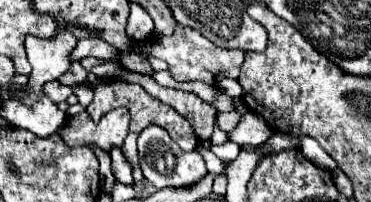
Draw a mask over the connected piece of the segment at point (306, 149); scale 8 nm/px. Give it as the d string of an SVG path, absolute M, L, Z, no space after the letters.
M304 135L304 137L298 137L300 139L300 151L304 153L304 157L308 157L308 161L312 161L314 165L320 165L328 171L334 171L336 169L336 161L320 147L320 143L316 143L316 139Z

